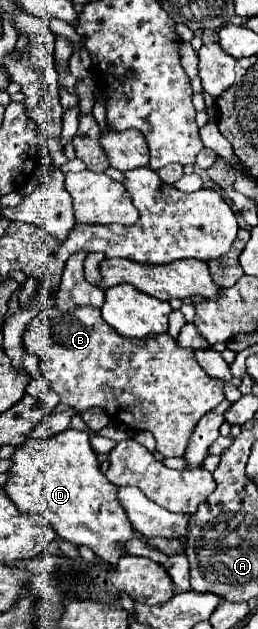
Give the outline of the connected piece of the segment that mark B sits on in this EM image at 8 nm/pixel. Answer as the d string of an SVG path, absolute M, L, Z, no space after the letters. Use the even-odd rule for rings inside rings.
M56 307L44 309L28 323L22 341L26 353L40 359L42 375L48 379L50 387L60 393L62 403L74 407L78 413L90 407L102 407L114 421L128 411L128 423L140 423L130 425L130 429L150 431L156 439L156 451L162 453L162 457L182 457L194 425L224 399L226 381L206 375L194 359L194 349L180 347L168 333L142 341L126 341L102 321L100 309L72 309L70 313L60 313Z

